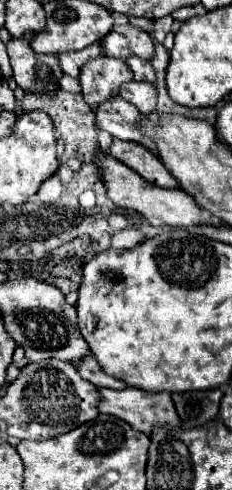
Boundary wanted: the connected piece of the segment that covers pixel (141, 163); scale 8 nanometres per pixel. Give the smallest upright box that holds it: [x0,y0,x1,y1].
[108,139,178,187]

